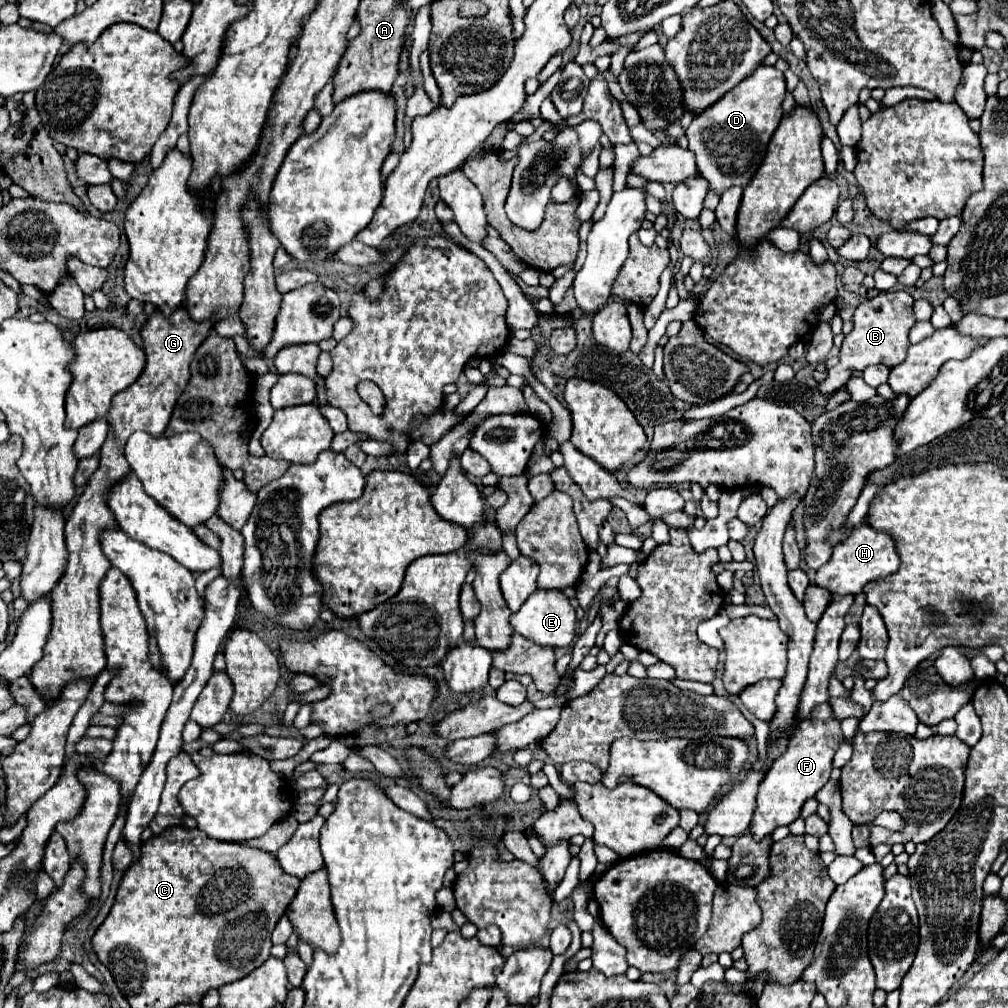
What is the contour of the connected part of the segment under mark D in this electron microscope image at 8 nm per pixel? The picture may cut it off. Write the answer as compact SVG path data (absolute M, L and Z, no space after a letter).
M759 65L747 79L693 119L693 123L687 127L689 149L697 157L697 173L707 179L709 191L721 195L733 185L749 185L767 153L769 139L783 117L783 97L783 73L775 67Z

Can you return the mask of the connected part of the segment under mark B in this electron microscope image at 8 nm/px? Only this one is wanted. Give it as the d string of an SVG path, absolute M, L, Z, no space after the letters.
M883 291L873 299L865 299L853 315L853 331L845 337L841 345L841 361L833 369L827 369L827 379L817 383L819 393L831 395L837 389L845 387L845 383L851 377L853 369L863 371L869 365L881 363L887 367L895 367L905 361L907 349L909 349L909 329L915 325L915 315L913 315L913 297L907 291Z

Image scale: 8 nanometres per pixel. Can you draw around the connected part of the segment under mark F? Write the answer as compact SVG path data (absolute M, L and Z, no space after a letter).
M823 703L815 707L815 713L809 721L803 721L793 739L789 741L787 751L773 763L773 767L767 771L763 783L759 785L757 795L757 809L753 813L749 831L755 841L765 839L781 825L791 825L807 799L815 797L815 793L829 781L831 773L831 761L839 745L843 743L843 733L839 727L839 721L831 715L829 703Z

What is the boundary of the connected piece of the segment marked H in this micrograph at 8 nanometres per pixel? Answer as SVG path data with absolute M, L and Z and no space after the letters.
M865 523L857 529L853 529L845 541L835 545L831 561L815 573L815 585L823 587L835 595L861 593L861 589L871 579L887 577L887 575L895 573L897 567L899 567L899 555L895 549L895 541L889 541L889 537L885 533L879 533Z

